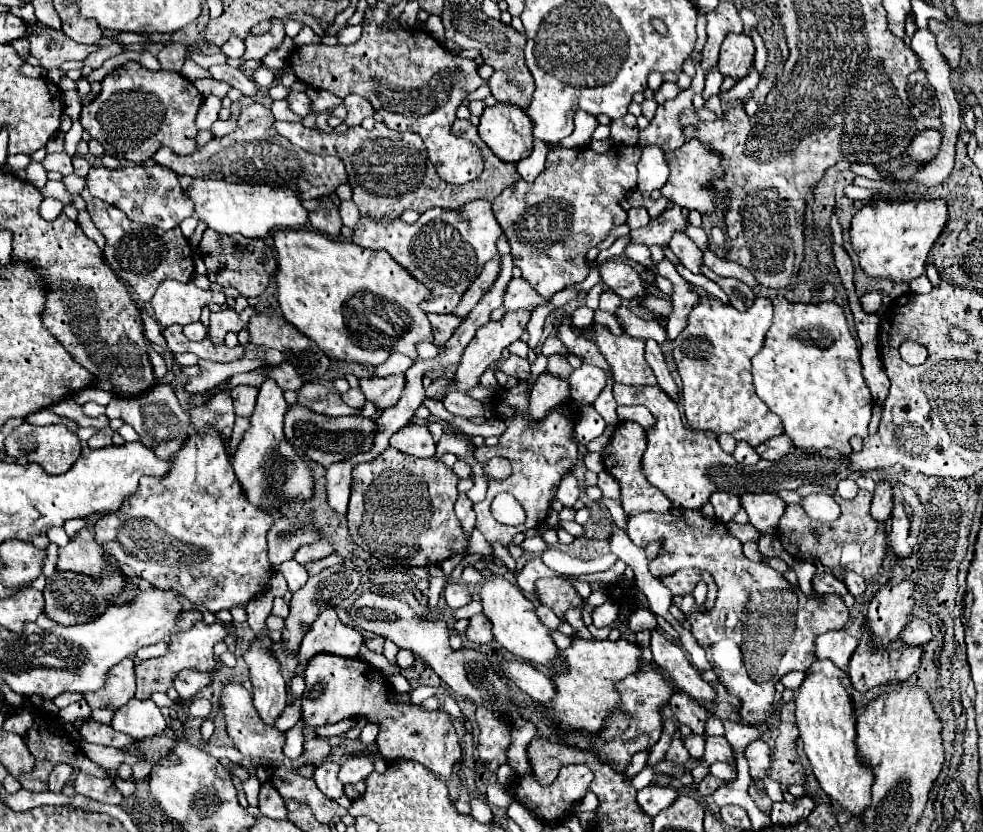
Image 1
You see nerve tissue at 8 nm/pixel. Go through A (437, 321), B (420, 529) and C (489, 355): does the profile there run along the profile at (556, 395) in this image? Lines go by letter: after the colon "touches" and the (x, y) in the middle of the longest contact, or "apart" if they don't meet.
A: apart
B: apart
C: apart

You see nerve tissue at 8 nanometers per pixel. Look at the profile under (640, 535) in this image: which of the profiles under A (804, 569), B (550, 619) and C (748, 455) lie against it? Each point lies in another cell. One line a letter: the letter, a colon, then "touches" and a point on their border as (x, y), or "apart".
A: touches (808, 595)
B: apart
C: apart

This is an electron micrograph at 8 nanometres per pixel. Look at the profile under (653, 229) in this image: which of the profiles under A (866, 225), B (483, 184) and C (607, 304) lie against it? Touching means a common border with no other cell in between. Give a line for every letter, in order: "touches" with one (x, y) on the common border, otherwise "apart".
A: apart
B: apart
C: apart

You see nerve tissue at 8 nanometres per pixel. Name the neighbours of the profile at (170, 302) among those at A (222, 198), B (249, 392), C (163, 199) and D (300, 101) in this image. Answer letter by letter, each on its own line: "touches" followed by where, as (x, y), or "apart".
A: apart
B: apart
C: apart
D: apart

